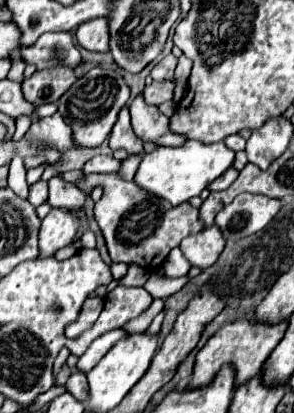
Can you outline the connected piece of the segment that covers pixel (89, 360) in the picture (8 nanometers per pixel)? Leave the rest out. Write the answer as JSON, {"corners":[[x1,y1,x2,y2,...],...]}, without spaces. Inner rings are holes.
{"corners":[[113,329,113,331,107,331,105,335,97,337,97,339,89,345,89,349,85,351,85,355,81,355,81,359,79,359,79,363,77,363,77,369,83,371,83,373,87,373,89,369,93,369,93,365,97,365,97,363,105,357,105,353,107,353,117,341,127,339,127,337,129,337,129,333,127,333,125,329]]}

